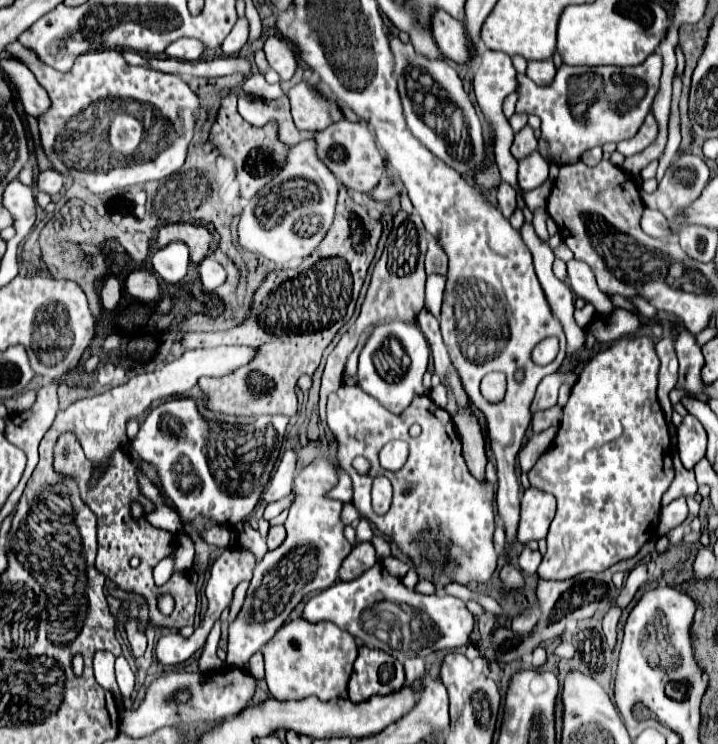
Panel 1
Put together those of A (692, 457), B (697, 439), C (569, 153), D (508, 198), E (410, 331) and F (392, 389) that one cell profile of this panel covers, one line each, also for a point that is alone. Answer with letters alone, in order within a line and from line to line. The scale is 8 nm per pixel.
A B
C
D
E F

